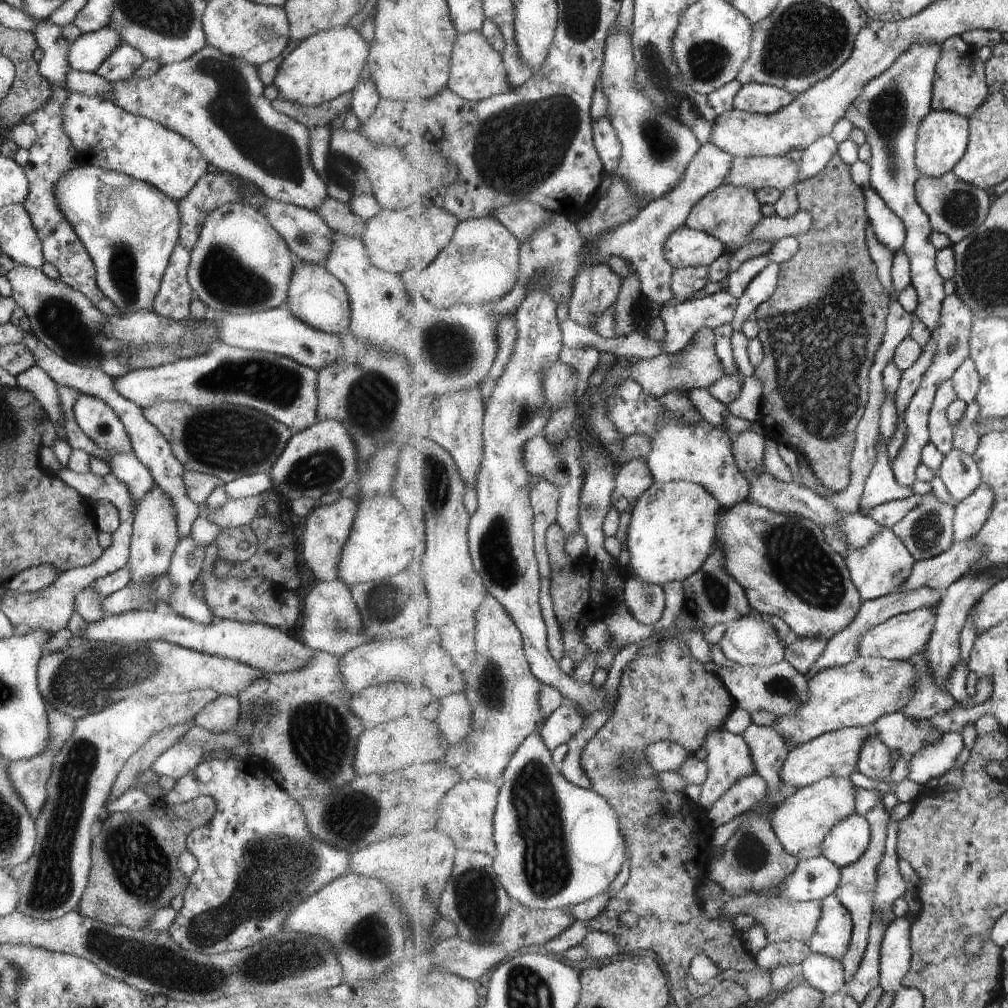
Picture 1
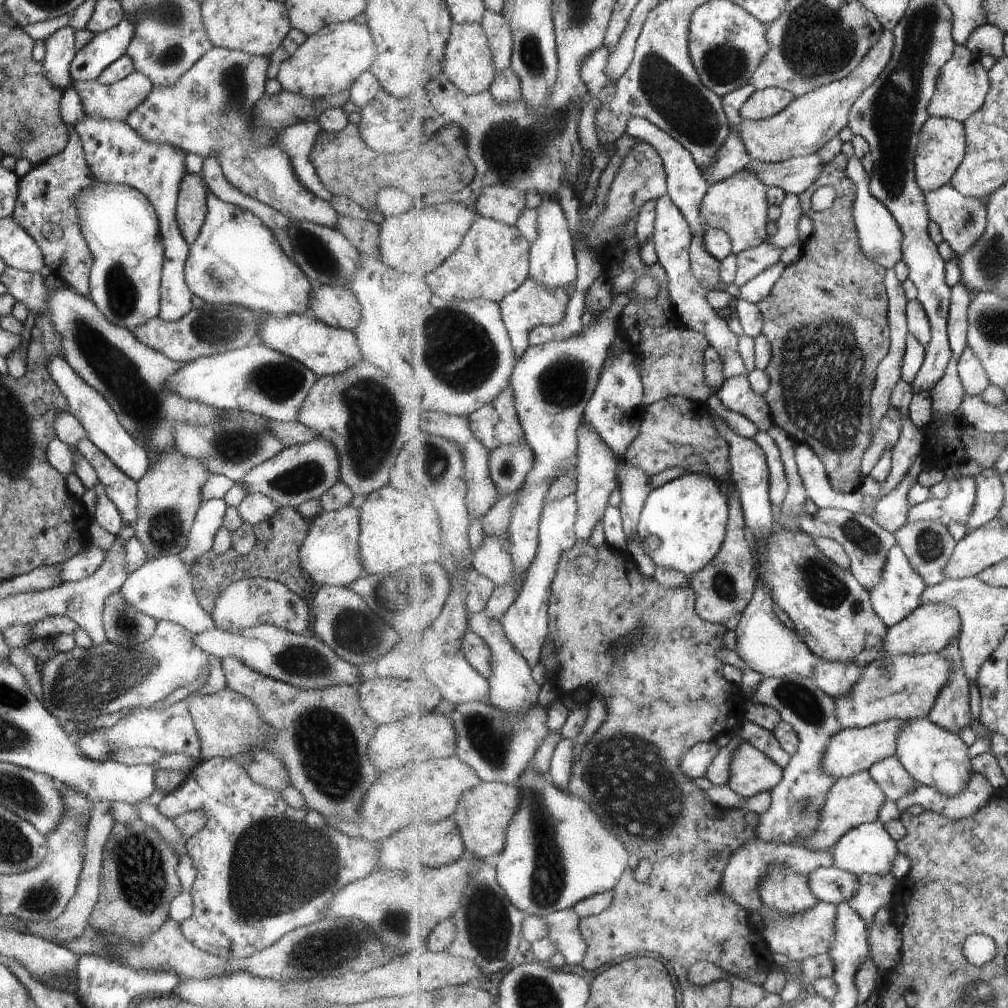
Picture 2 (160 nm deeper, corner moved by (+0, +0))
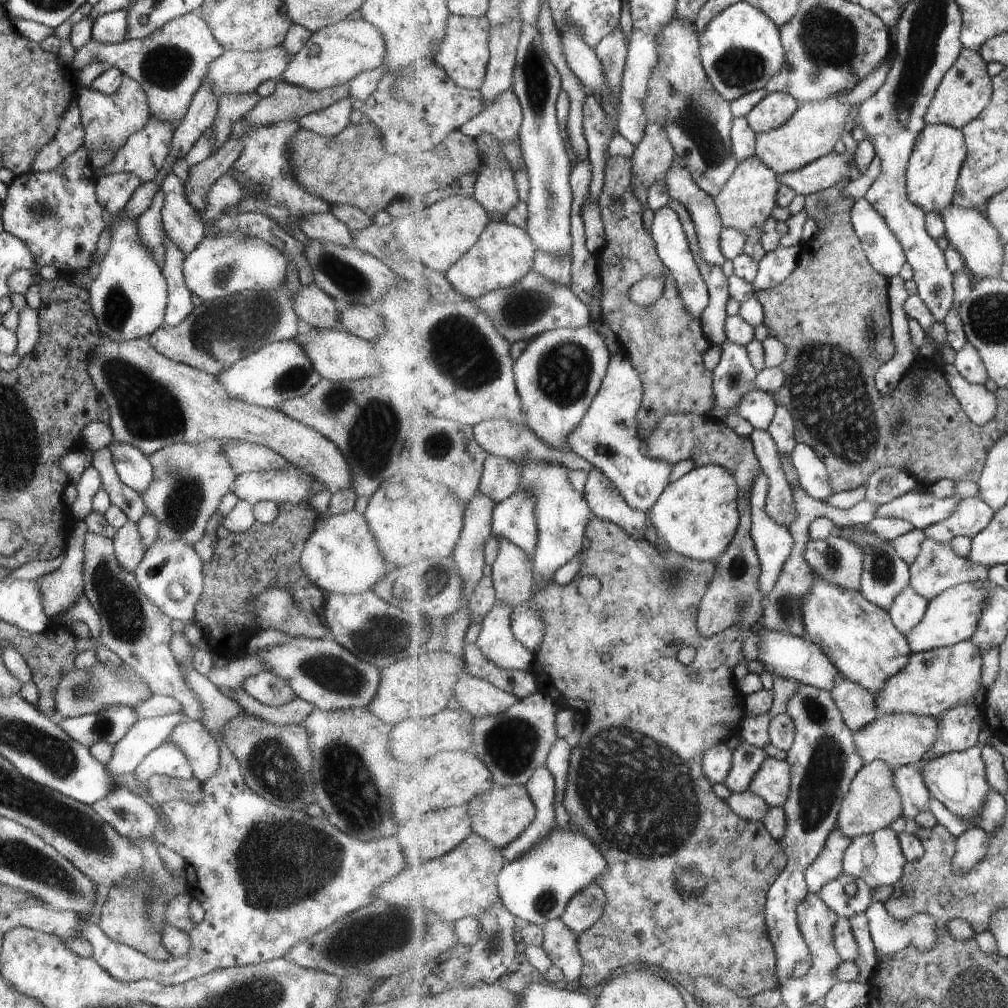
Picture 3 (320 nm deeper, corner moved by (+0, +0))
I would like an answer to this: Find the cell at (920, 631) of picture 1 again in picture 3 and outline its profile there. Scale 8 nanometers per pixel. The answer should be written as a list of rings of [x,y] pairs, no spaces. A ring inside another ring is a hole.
[[[968,582],[948,588],[938,597],[930,600],[926,617],[907,637],[913,653],[935,650],[968,641],[977,632],[979,621],[988,604],[988,592],[977,583]]]

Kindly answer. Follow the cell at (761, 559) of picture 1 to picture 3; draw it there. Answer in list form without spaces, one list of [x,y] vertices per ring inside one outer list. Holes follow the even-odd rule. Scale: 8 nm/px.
[[[816,574],[813,590],[802,599],[802,607],[805,630],[807,631],[805,637],[828,654],[843,676],[864,686],[871,694],[883,693],[887,681],[897,676],[910,664],[913,650],[908,638],[898,629],[898,626],[895,626],[891,615],[885,609],[867,600],[860,590],[845,590],[828,583],[823,577]]]

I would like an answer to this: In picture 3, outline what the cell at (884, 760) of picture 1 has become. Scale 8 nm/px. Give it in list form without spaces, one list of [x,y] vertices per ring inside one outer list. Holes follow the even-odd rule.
[[[916,765],[894,768],[896,787],[902,796],[904,816],[917,822],[923,829],[937,826],[935,817],[929,812],[929,798],[932,798],[929,787]]]

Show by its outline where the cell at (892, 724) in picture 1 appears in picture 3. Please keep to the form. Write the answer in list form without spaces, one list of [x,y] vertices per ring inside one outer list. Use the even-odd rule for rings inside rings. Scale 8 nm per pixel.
[[[973,747],[963,752],[943,755],[932,761],[927,761],[926,758],[923,761],[926,762],[926,766],[920,770],[926,785],[929,787],[931,795],[941,802],[941,804],[943,804],[951,813],[957,814],[957,816],[960,816],[963,820],[969,820],[971,825],[967,830],[977,827],[974,825],[979,822],[981,812],[983,812],[985,804],[987,804],[987,796],[989,796],[989,792],[993,790],[989,779],[987,778],[986,764],[983,760],[982,750]]]

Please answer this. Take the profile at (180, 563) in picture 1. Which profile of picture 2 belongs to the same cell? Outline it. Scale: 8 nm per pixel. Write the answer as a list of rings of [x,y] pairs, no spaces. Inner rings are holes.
[[[207,499],[199,505],[186,536],[185,548],[178,552],[179,558],[188,569],[198,556],[212,547],[214,534],[222,527],[222,518],[227,509],[223,499]]]

